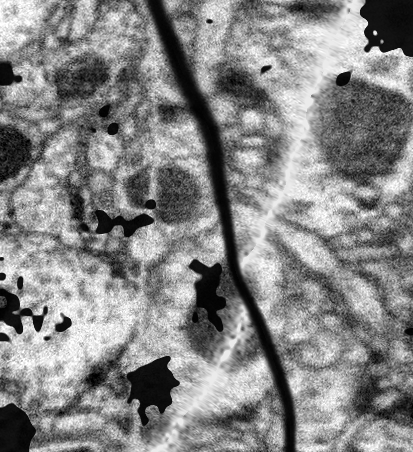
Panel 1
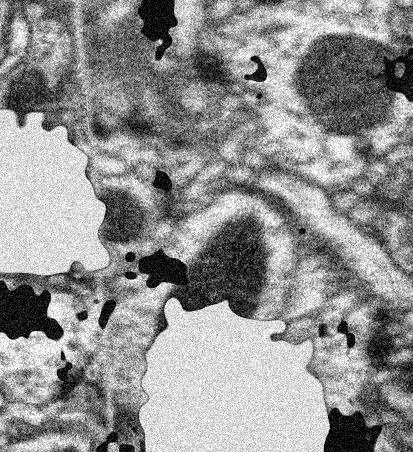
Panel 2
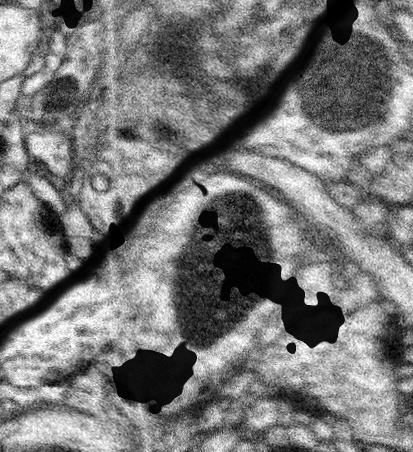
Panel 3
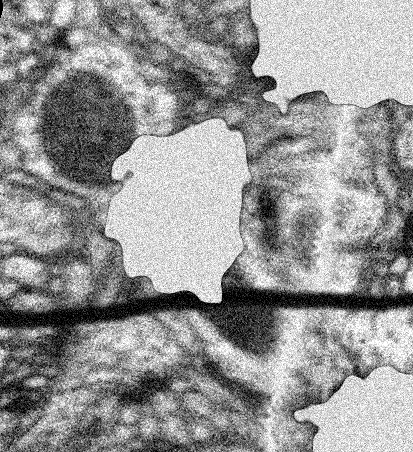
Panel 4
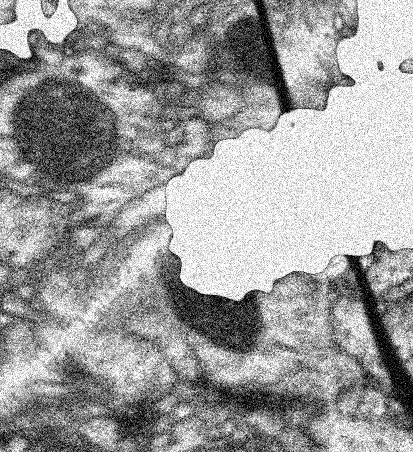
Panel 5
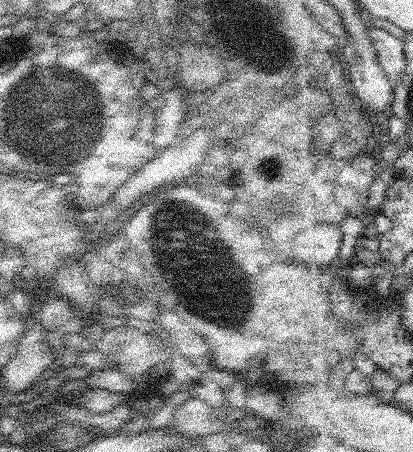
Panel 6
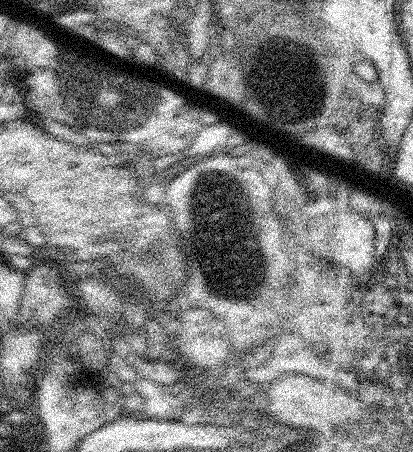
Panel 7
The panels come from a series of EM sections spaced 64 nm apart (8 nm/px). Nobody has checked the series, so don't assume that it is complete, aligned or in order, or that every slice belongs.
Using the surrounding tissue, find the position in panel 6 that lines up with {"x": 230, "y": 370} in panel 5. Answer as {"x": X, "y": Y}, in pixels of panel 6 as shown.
{"x": 232, "y": 357}

